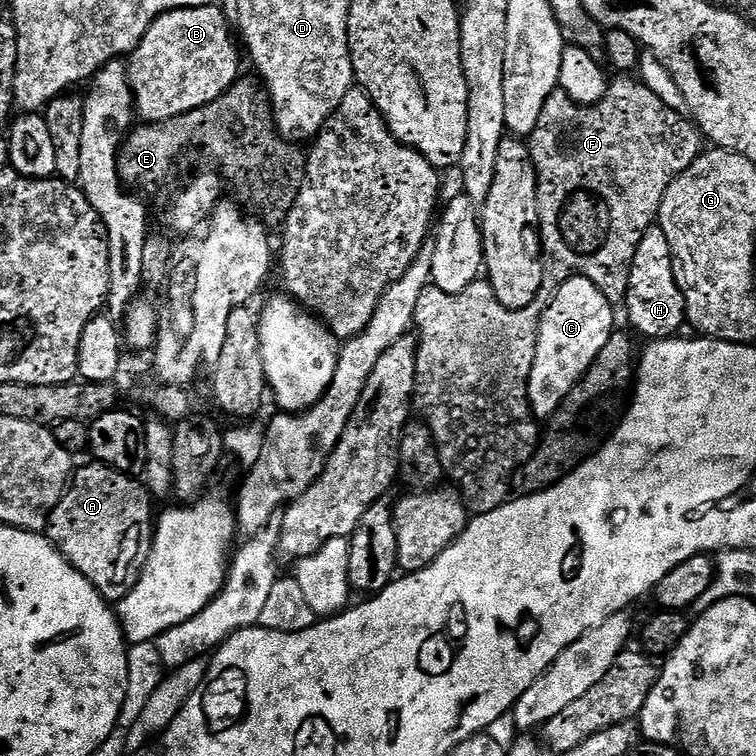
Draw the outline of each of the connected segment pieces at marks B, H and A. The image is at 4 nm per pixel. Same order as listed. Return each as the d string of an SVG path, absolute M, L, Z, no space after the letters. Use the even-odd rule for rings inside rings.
M212 2L201 8L167 12L152 23L150 30L146 30L142 42L138 42L127 61L132 99L141 121L169 120L195 108L205 108L235 83L242 71L240 56L236 53L236 44L232 41L228 24L230 20L225 16L223 8Z
M658 226L648 228L642 242L638 242L628 279L627 308L628 320L633 328L631 331L641 332L648 336L644 338L649 341L675 337L679 333L676 331L682 326L685 327L684 295L676 281L676 265L672 259L670 242Z
M91 463L75 469L67 492L50 514L46 535L105 600L119 602L134 590L148 561L154 535L154 500L139 479L106 464Z

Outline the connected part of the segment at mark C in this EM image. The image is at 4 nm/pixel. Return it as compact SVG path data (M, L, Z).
M584 276L571 277L553 295L540 318L537 354L529 378L529 406L537 418L551 418L586 370L602 354L617 327L614 305Z

